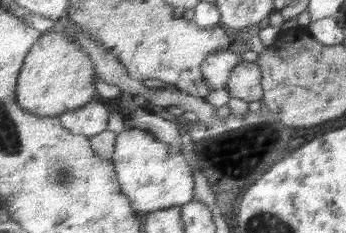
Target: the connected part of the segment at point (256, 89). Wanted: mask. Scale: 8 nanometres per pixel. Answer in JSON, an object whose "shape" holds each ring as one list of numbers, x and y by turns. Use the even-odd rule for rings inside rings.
{"shape":[[243,60,232,73,232,78,226,85,230,97,239,97,247,102,264,99,264,70,257,61]]}

